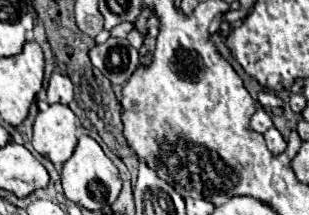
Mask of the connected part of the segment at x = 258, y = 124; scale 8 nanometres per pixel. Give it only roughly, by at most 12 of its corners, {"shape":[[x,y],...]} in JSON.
{"shape":[[264,109],[252,115],[250,127],[266,133],[274,127],[270,115]]}

